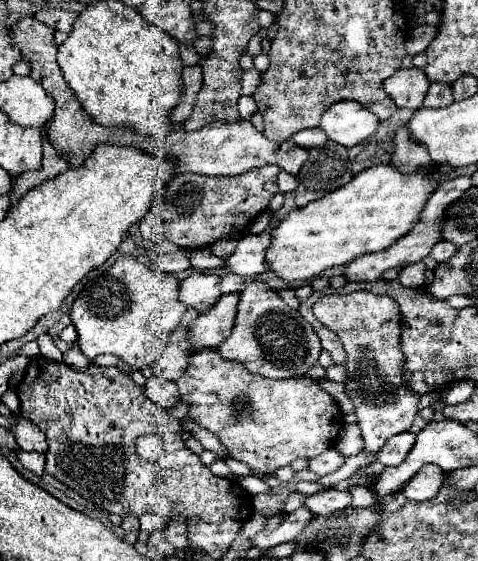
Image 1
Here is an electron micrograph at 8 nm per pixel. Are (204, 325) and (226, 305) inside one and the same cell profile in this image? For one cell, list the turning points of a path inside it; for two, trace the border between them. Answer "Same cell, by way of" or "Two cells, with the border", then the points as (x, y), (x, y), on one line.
Same cell, by way of (211, 314)

